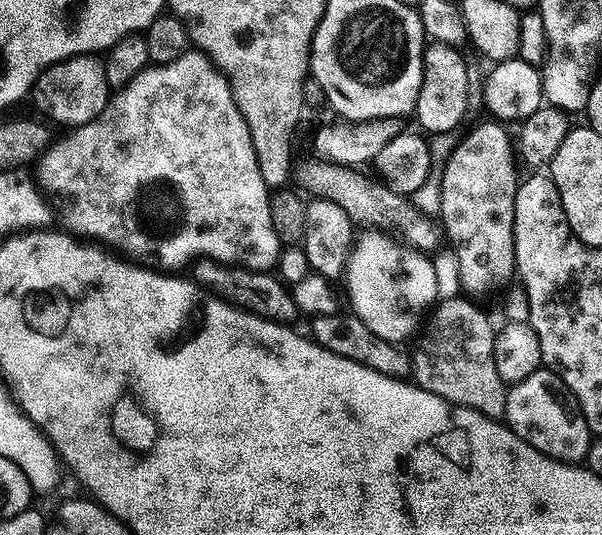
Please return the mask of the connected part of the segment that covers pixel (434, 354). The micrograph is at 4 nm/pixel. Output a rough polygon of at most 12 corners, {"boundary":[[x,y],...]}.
{"boundary":[[463,295],[430,310],[414,384],[499,419],[497,329]]}

